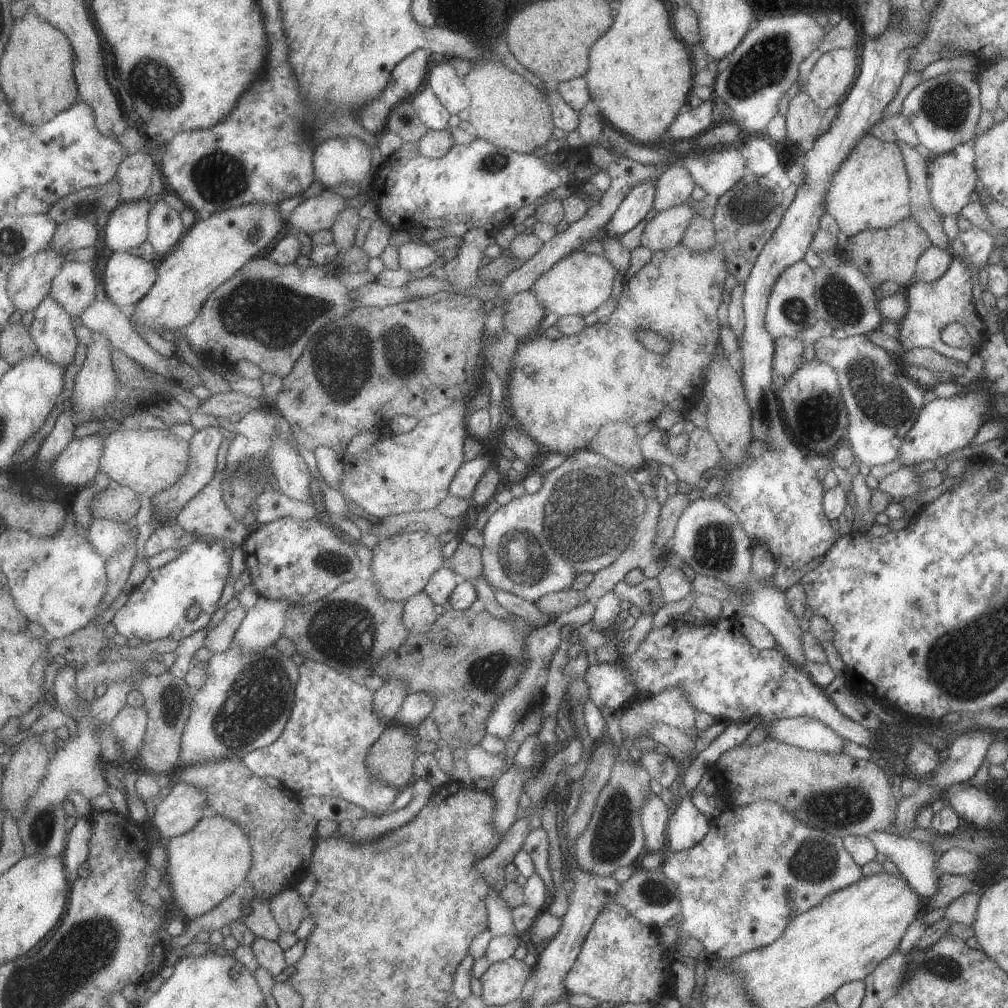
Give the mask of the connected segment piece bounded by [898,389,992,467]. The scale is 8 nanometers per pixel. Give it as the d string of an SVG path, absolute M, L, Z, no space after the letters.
M967 389L952 398L936 398L922 407L918 420L906 435L900 445L898 458L904 467L914 466L924 460L934 461L936 458L946 457L953 450L964 448L972 442L978 430L984 424L985 417L992 416L990 394L987 390Z

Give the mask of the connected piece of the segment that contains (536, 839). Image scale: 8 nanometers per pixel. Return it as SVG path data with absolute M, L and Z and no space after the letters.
M542 828L532 830L530 836L524 842L524 848L534 858L536 864L536 873L544 878L544 882L548 884L548 890L551 897L555 897L557 889L555 887L550 865L549 865L549 840L547 832Z

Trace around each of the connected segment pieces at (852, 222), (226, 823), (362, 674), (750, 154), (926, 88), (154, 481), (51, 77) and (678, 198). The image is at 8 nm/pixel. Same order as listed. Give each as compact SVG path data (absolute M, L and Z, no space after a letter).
M871 133L864 134L858 144L854 145L840 170L833 176L832 184L828 186L826 212L836 220L839 230L848 235L849 239L851 235L868 229L890 228L911 216L909 188L910 181L900 146L895 142L879 140Z
M209 814L192 832L168 840L173 890L172 912L188 921L203 917L219 907L234 893L242 891L254 868L255 849L252 836L242 824L220 814Z
M358 577L352 582L342 584L338 590L314 604L293 605L288 612L288 624L284 628L283 636L292 640L296 651L304 655L306 659L314 658L324 664L332 664L332 668L349 675L356 682L379 689L384 683L374 681L376 668L391 652L400 650L411 635L405 623L407 604L408 601L390 600L388 596L384 596L384 592L374 578L362 579Z
M765 134L746 137L743 153L746 155L747 169L758 176L765 176L780 164L780 156L770 138Z
M950 70L946 74L921 81L906 96L903 110L916 130L920 144L928 148L931 157L953 151L958 144L964 144L976 136L975 130L982 112L978 74Z
M120 429L110 433L106 439L106 450L102 458L102 470L109 474L115 484L128 486L143 495L156 495L172 488L188 474L191 467L192 442L178 436L172 430L124 430Z
M31 5L30 12L16 21L12 48L4 56L3 86L8 100L16 104L15 115L32 126L44 126L78 102L81 90L77 80L77 54L67 33L38 14Z
M680 164L666 168L666 172L655 180L656 190L653 207L659 212L684 204L692 196L696 180Z

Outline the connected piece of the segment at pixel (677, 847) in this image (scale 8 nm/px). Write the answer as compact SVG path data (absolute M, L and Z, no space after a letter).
M680 781L681 803L668 819L667 835L670 851L682 852L696 846L710 830L708 818L692 802L691 794Z

